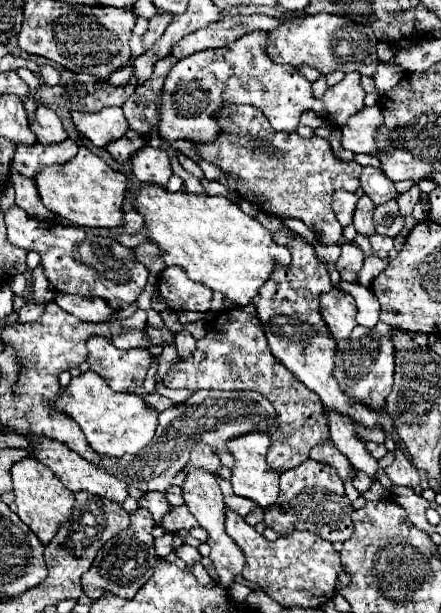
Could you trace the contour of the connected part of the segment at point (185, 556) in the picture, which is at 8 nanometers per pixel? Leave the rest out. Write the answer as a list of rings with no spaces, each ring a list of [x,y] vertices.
[[[182,544],[182,546],[176,550],[176,556],[178,556],[178,558],[182,558],[188,566],[192,566],[192,564],[200,562],[200,552],[198,552],[198,548],[188,546],[188,544]]]

